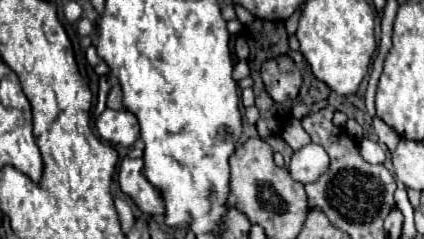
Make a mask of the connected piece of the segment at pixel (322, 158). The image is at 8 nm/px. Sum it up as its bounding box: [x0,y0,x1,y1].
[290,144,330,184]

